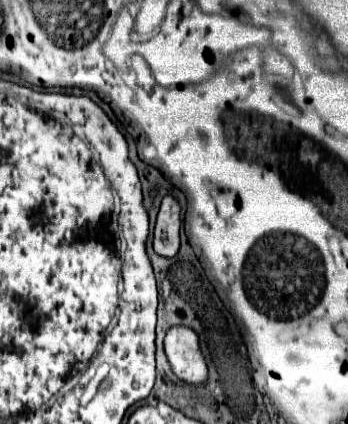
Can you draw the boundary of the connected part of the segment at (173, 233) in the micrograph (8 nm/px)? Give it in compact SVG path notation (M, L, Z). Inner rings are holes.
M164 196L156 228L154 228L154 250L160 256L172 258L180 248L180 204L174 196Z

